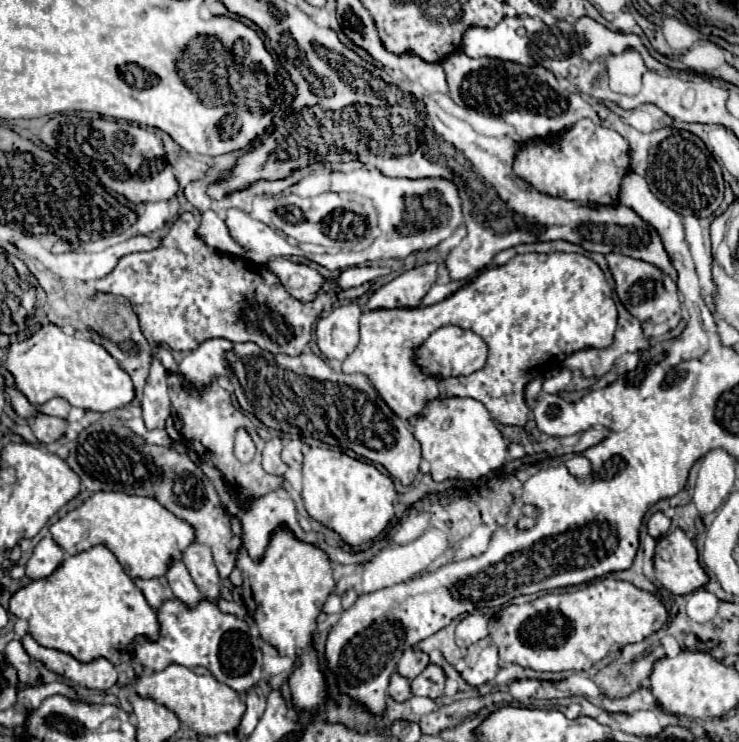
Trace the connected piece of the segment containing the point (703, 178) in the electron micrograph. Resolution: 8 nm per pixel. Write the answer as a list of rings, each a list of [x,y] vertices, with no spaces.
[[[661,128],[651,132],[647,162],[649,166],[645,170],[645,180],[651,192],[677,214],[681,216],[695,214],[697,218],[707,218],[713,216],[719,204],[723,202],[721,168],[707,150],[707,146],[703,144],[703,140],[697,138],[695,134],[677,128]]]

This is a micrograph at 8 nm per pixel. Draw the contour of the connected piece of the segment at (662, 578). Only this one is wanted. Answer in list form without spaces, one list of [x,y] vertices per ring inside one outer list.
[[[683,530],[669,532],[659,540],[653,556],[655,578],[661,582],[663,592],[671,596],[689,594],[707,584],[709,576],[697,560],[697,548]]]

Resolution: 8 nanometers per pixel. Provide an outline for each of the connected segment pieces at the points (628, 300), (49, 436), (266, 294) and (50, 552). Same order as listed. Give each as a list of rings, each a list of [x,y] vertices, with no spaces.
[[[607,254],[605,260],[613,274],[615,292],[621,304],[641,322],[647,338],[659,338],[661,334],[673,330],[679,324],[681,320],[679,292],[677,292],[677,284],[667,274],[663,274],[653,264],[647,264],[643,260],[635,260],[623,254]]]
[[[37,414],[35,422],[31,426],[33,434],[43,444],[51,444],[51,442],[59,440],[65,434],[65,428],[67,428],[67,422],[63,418],[55,418],[55,416],[47,416],[47,414]]]
[[[189,212],[181,214],[179,220],[171,226],[169,234],[161,240],[159,248],[123,256],[115,266],[115,270],[105,278],[97,280],[95,284],[99,292],[123,296],[131,302],[135,314],[139,316],[141,330],[151,344],[155,342],[155,344],[165,344],[171,350],[191,352],[209,338],[227,338],[231,342],[255,342],[259,348],[269,350],[273,354],[281,352],[287,356],[299,356],[301,352],[305,352],[311,340],[311,326],[321,316],[323,310],[329,310],[337,300],[357,300],[373,286],[373,282],[365,282],[359,288],[341,290],[337,294],[327,292],[317,296],[313,302],[303,304],[289,296],[279,278],[271,270],[267,270],[267,266],[211,250],[197,234],[197,228],[199,222],[195,220],[193,214]]]
[[[45,536],[33,548],[33,554],[25,564],[27,578],[31,578],[31,580],[47,578],[61,562],[63,562],[63,550],[55,544],[55,540],[51,536]]]

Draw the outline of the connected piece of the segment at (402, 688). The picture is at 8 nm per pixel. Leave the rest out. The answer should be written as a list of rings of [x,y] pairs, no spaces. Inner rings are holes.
[[[393,672],[391,674],[391,680],[389,680],[389,688],[387,688],[389,696],[397,702],[403,702],[407,698],[411,698],[411,688],[409,688],[409,680],[403,678],[401,674]]]

